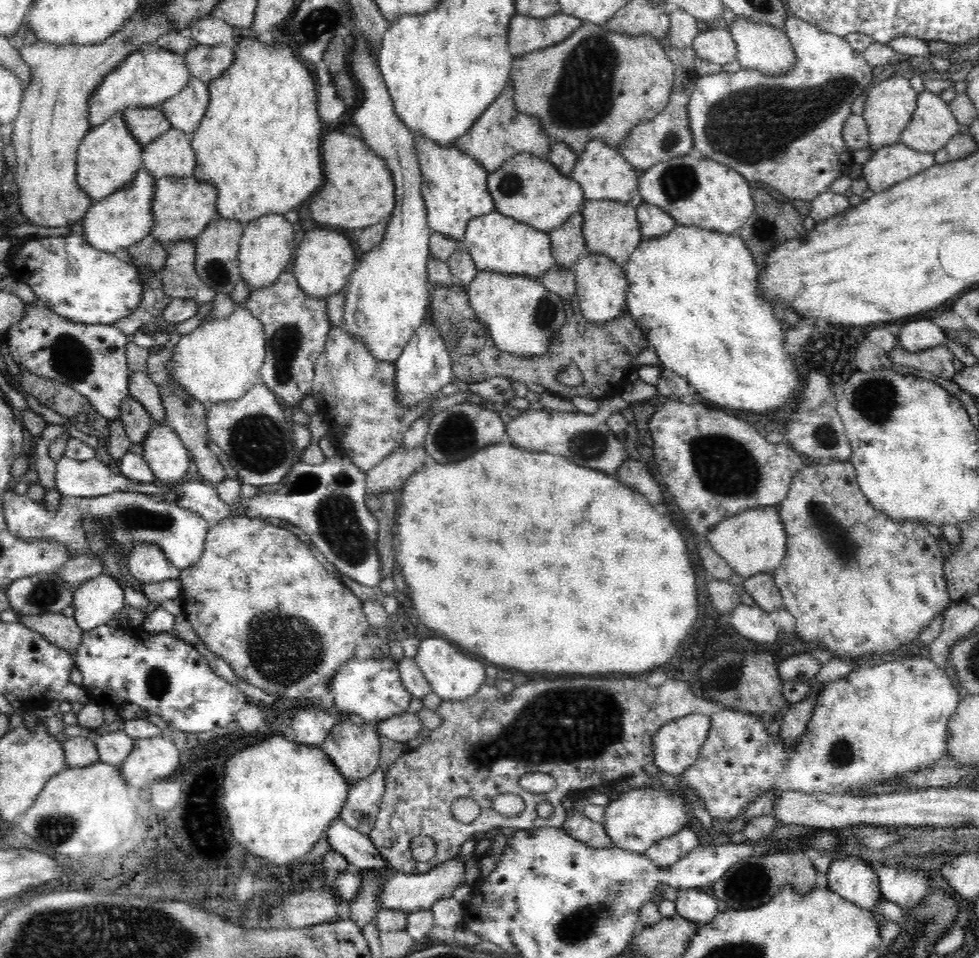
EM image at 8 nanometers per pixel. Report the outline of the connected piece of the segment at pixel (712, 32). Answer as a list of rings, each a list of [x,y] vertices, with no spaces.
[[[728,28],[706,29],[699,32],[692,42],[692,48],[698,58],[721,66],[738,60],[736,41]]]

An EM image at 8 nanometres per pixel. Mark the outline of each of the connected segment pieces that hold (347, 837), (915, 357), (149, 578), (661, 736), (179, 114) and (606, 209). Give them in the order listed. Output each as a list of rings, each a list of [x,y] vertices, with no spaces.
[[[340,816],[327,828],[327,840],[332,849],[346,858],[351,869],[385,869],[388,864],[372,839],[350,828]]]
[[[946,344],[924,350],[924,352],[908,352],[897,345],[888,352],[888,355],[898,366],[931,372],[934,376],[940,376],[946,380],[951,380],[956,372],[952,365],[954,353],[948,349]]]
[[[149,542],[134,544],[132,552],[128,554],[128,562],[130,574],[134,576],[136,584],[142,586],[169,578],[179,578],[181,574],[166,555]]]
[[[698,712],[666,724],[652,742],[654,763],[660,775],[671,781],[692,766],[710,728],[710,716]]]
[[[191,77],[176,96],[161,105],[164,116],[170,121],[171,128],[178,129],[186,135],[192,136],[200,127],[202,118],[210,103],[208,83]]]
[[[585,200],[581,213],[583,214],[582,234],[587,253],[606,256],[620,266],[624,266],[642,242],[637,208],[630,202],[622,204],[613,200]]]

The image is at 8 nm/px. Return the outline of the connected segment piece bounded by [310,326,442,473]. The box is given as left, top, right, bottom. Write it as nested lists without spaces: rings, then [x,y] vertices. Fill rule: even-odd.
[[[331,326],[321,356],[315,364],[310,395],[317,400],[318,413],[330,423],[329,434],[335,440],[337,454],[350,458],[362,472],[367,473],[398,446],[403,446],[411,422],[436,397],[442,396],[439,393],[406,412],[397,398],[395,374],[394,362],[376,360],[361,340],[350,336],[342,326]]]

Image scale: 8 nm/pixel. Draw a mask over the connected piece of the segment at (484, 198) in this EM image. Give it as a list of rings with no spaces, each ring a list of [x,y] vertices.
[[[416,135],[415,146],[429,228],[431,232],[463,243],[468,222],[495,210],[494,199],[488,190],[489,173],[477,160],[462,153],[456,144],[444,148],[422,135]]]

